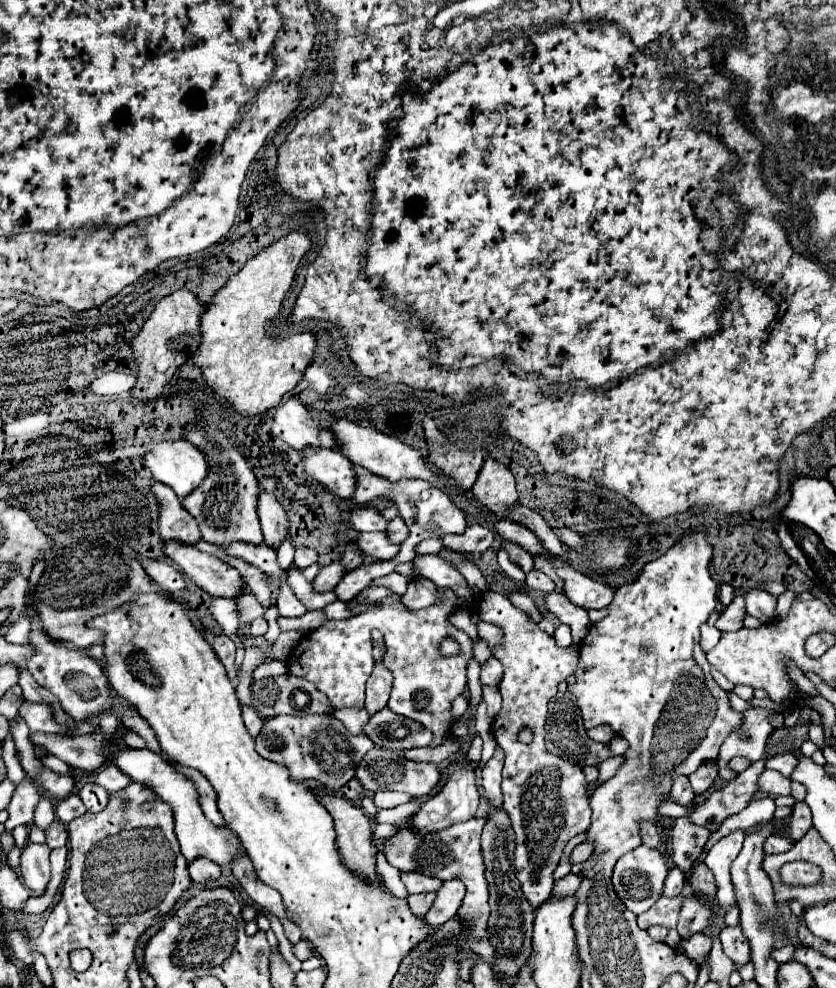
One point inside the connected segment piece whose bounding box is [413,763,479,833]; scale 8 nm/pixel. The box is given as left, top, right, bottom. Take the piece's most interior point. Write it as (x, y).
(457, 800)

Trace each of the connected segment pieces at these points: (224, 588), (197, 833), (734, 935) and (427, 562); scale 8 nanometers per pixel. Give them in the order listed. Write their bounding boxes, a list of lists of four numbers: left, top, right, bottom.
[[161,541,243,597],[109,743,245,867],[721,927,749,967],[411,555,475,599]]

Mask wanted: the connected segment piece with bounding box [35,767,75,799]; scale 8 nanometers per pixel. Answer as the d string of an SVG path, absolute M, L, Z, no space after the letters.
M47 767L41 769L41 773L37 775L35 783L41 785L43 789L47 789L47 791L51 793L51 797L55 797L55 799L67 797L67 795L73 791L73 785L75 785L75 781L73 781L71 777L67 777L67 775L57 775L57 773L53 773L51 769L47 769Z

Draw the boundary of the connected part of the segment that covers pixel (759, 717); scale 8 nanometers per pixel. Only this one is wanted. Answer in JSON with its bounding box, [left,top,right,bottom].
[717,709,775,781]

